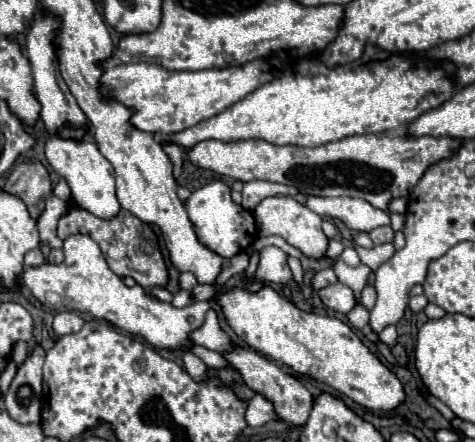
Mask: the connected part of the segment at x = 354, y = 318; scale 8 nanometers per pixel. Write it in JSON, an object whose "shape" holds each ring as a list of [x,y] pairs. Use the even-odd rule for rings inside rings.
{"shape":[[[357,304],[349,314],[347,314],[349,322],[355,326],[355,328],[363,328],[367,322],[369,322],[369,310],[361,304]]]}

